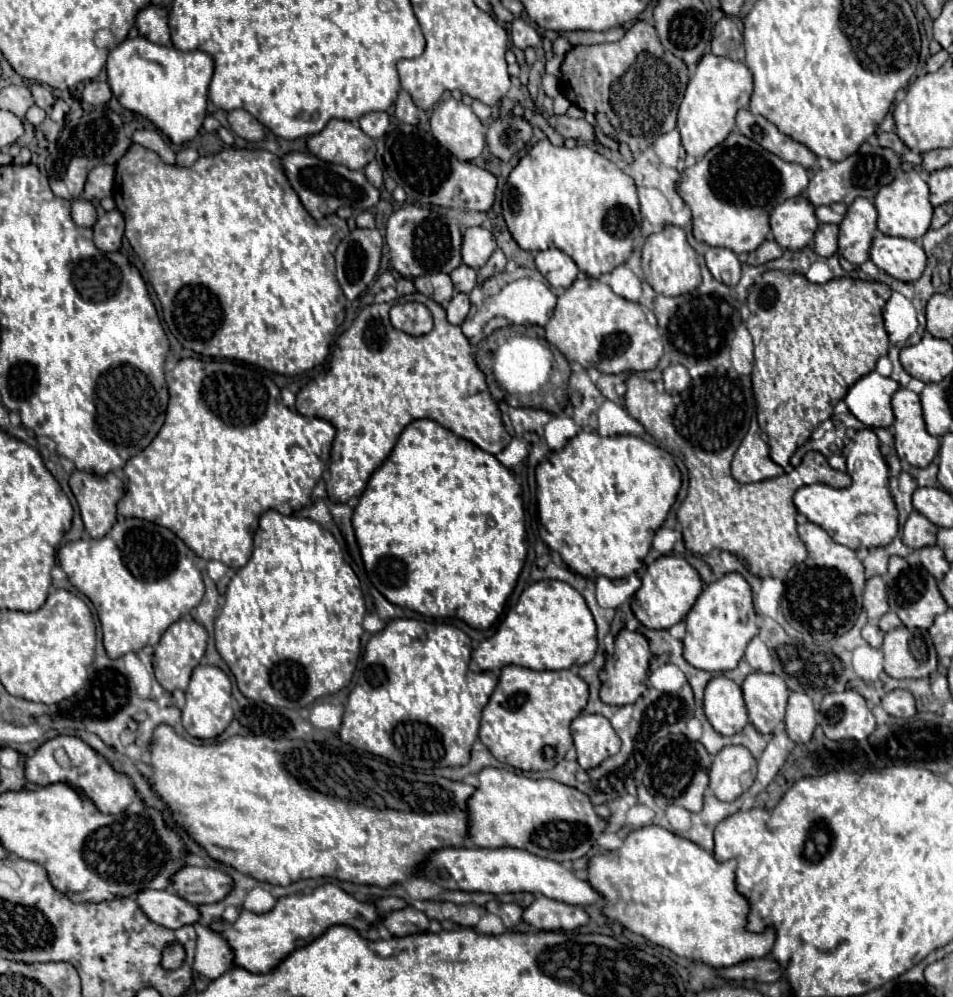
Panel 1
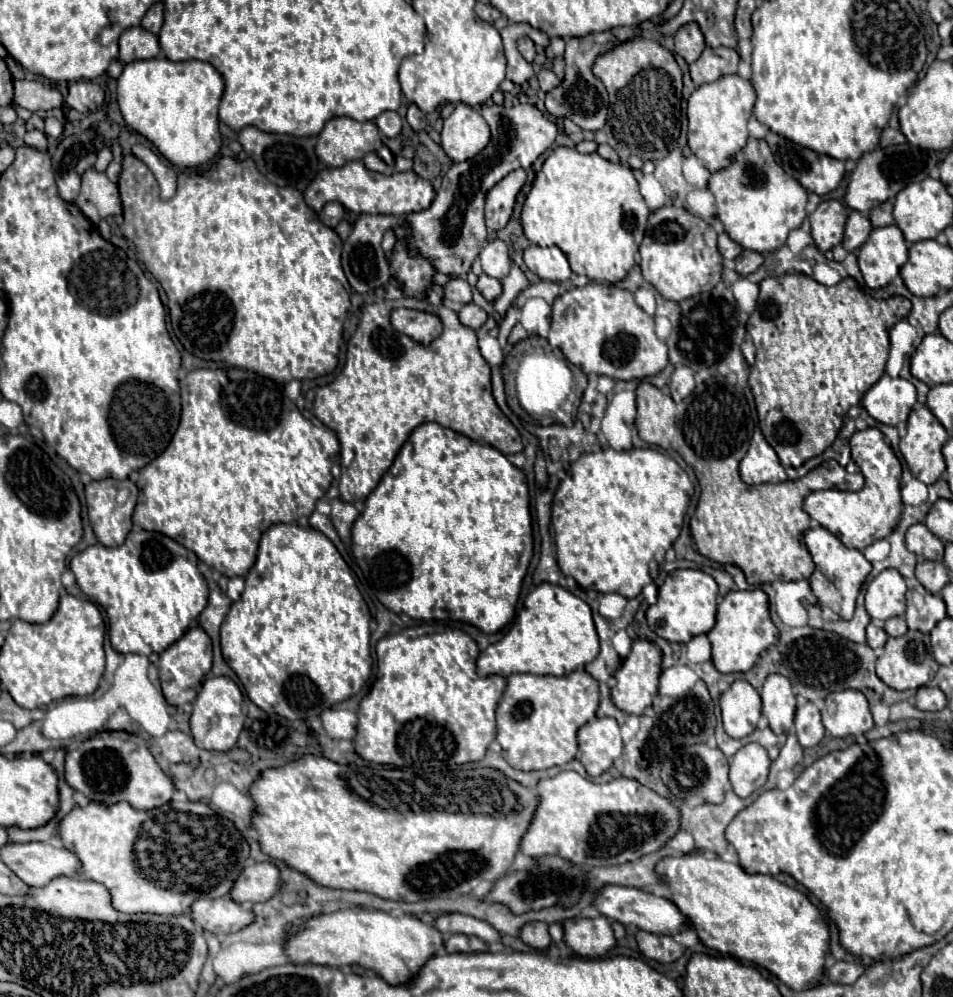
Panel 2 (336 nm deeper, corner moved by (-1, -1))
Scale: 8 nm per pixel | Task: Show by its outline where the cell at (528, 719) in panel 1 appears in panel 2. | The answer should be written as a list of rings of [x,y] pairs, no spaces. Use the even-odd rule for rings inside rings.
[[[572,671],[564,677],[520,673],[508,677],[508,687],[496,709],[498,735],[504,759],[520,771],[564,767],[576,757],[576,733],[596,717],[598,681],[586,671]]]

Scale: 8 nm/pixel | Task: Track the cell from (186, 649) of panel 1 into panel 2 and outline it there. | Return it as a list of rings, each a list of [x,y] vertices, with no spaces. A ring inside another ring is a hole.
[[[196,625],[196,627],[188,629],[180,641],[170,645],[160,655],[158,675],[160,675],[162,693],[168,701],[168,705],[180,707],[184,703],[192,703],[202,687],[204,677],[210,673],[210,669],[212,669],[212,643],[210,643],[210,637],[206,635],[206,631]]]

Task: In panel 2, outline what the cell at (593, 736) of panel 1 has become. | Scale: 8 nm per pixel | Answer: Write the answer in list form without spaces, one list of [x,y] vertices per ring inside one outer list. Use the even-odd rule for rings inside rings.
[[[612,717],[592,719],[578,731],[580,761],[590,777],[600,777],[622,755],[620,727]]]

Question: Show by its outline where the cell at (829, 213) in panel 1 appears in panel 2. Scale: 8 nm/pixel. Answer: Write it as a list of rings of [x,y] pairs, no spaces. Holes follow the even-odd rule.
[[[886,201],[882,205],[878,205],[876,209],[872,209],[872,213],[868,213],[870,221],[874,227],[886,227],[894,223],[894,215],[892,215],[892,203]]]

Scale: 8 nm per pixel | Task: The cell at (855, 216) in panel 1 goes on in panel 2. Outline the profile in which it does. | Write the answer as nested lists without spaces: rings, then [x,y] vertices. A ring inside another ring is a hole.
[[[898,225],[874,229],[858,251],[858,265],[870,289],[886,287],[908,261],[908,245]]]

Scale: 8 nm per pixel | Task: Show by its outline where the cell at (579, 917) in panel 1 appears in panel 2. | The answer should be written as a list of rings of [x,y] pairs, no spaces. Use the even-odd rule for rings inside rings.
[[[606,917],[566,921],[564,941],[576,955],[588,959],[604,957],[616,945],[616,937]]]

